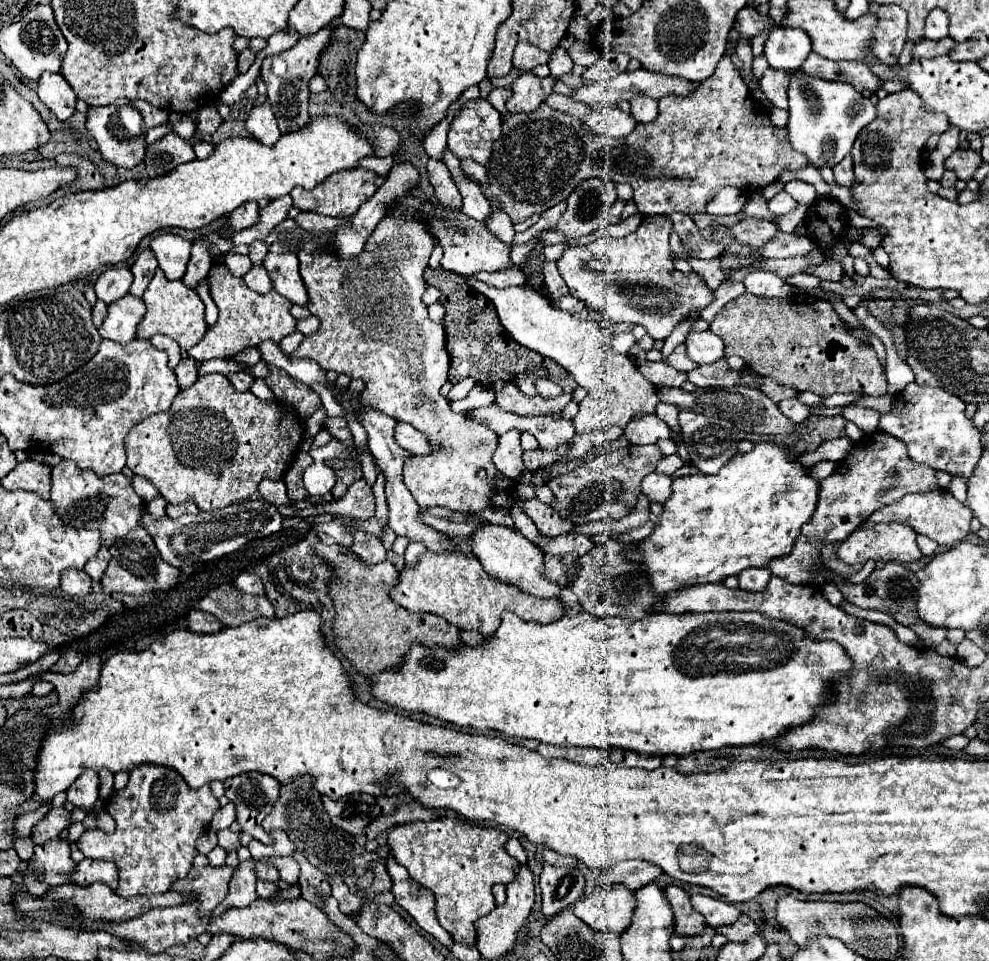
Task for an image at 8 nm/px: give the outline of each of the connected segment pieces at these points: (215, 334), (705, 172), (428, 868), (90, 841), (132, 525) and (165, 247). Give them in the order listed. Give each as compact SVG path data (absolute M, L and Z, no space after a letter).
M214 263L208 275L208 287L212 301L218 307L218 321L212 329L206 331L206 337L198 345L194 345L188 353L196 361L206 361L214 357L230 357L238 351L244 351L246 347L254 347L262 343L264 339L270 339L274 343L280 343L286 335L294 333L296 319L290 315L292 303L286 301L286 297L278 295L276 291L270 291L266 295L260 295L252 291L244 279L232 277L228 267L224 263Z
M728 55L722 57L714 75L702 83L702 87L690 97L662 97L660 115L652 123L638 123L636 129L620 139L608 139L596 133L590 133L580 119L560 113L548 105L540 105L534 113L512 113L502 121L502 135L494 143L494 153L490 157L488 183L478 183L484 197L490 205L500 205L512 223L520 223L530 215L540 215L556 203L564 201L580 181L598 177L602 181L628 183L634 191L634 203L644 215L660 213L692 213L704 211L706 201L720 187L736 187L746 193L758 191L772 181L782 171L798 171L808 165L806 155L794 151L788 143L788 131L774 127L768 119L768 113L762 113L752 101L748 85L738 75L734 63Z
M438 817L432 821L412 821L406 825L392 827L392 831L388 833L390 853L396 857L396 861L408 869L410 877L416 883L422 883L426 889L430 889L434 893L438 923L456 941L462 941L468 945L474 945L474 941L476 941L474 921L478 917L488 915L496 907L494 897L492 897L492 885L498 881L492 881L492 879L514 879L514 871L518 867L518 861L506 853L506 849L504 849L506 841L508 841L508 835L504 831L500 831L496 827L474 825L474 823L462 821L458 817Z
M138 765L130 771L126 789L116 791L106 801L106 811L114 817L116 831L104 833L100 829L86 829L78 839L78 849L90 859L116 861L120 867L118 895L166 893L176 879L190 873L192 859L198 853L196 839L208 831L218 807L220 803L208 785L190 789L182 777L168 767Z
M60 461L52 467L50 501L56 505L56 513L66 525L76 529L98 529L102 533L102 545L112 545L128 531L140 527L140 511L144 507L142 499L134 493L130 479L122 473L98 477L96 473L78 469L74 461Z
M162 233L156 239L152 239L150 249L154 251L160 269L168 279L182 279L186 273L186 265L190 259L190 249L192 243L172 235L172 233Z

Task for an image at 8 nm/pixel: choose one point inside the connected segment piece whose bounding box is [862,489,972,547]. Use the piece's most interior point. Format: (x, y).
(937, 514)

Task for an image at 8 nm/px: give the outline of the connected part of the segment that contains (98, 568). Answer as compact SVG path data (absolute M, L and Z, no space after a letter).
M102 546L97 555L88 561L84 571L92 578L93 581L98 582L105 573L110 559L111 555L109 547Z

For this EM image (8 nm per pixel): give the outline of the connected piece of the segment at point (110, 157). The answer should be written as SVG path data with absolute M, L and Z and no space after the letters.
M116 101L108 107L90 107L86 127L94 135L104 161L130 169L144 159L146 143L142 139L144 135L132 137L126 133L118 115L118 109L122 105L126 103Z

